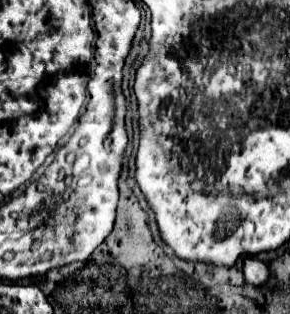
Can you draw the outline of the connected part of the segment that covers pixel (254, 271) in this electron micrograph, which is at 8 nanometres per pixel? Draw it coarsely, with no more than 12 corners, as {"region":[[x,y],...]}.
{"region":[[245,259],[245,281],[255,287],[269,279],[267,263]]}

